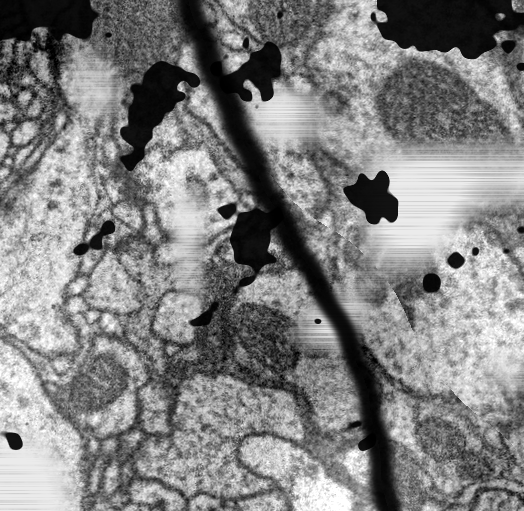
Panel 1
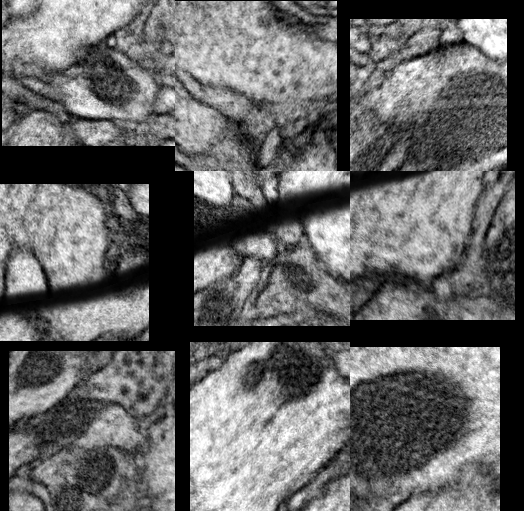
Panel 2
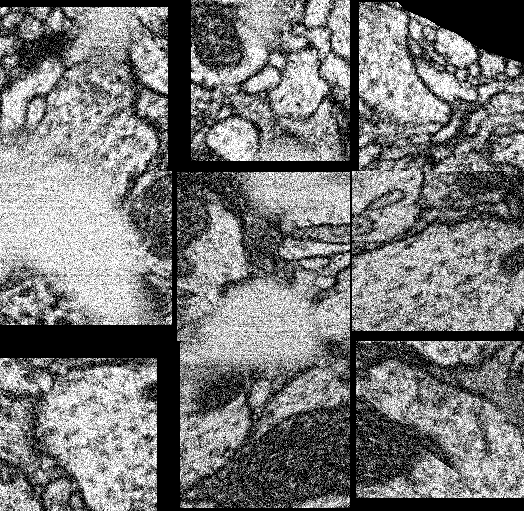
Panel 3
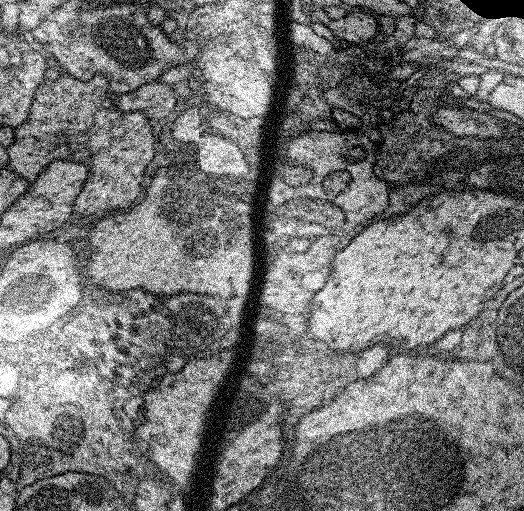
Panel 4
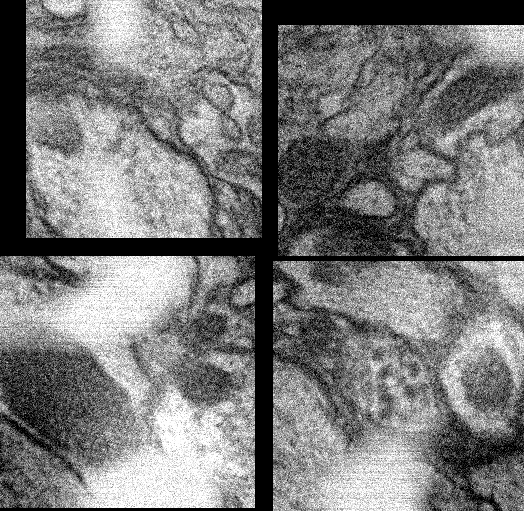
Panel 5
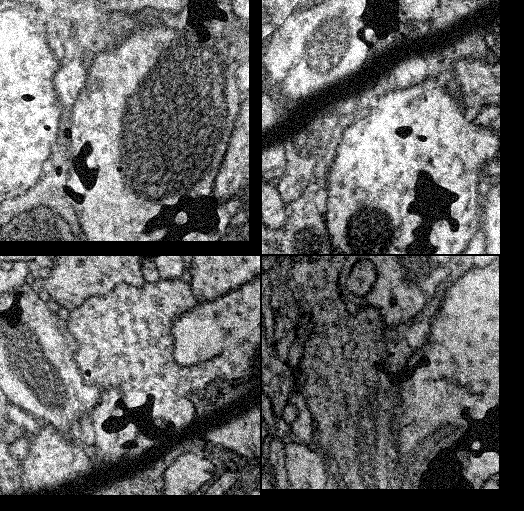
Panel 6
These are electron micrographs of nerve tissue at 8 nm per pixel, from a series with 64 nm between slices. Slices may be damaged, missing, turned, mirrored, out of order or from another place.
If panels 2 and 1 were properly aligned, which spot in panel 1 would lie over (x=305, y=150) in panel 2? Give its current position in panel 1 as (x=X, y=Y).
(x=130, y=176)

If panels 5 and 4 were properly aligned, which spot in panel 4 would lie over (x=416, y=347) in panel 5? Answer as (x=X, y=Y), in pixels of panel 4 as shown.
(x=113, y=288)

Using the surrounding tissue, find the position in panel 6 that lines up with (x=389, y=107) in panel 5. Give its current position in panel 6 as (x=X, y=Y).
(x=64, y=469)

